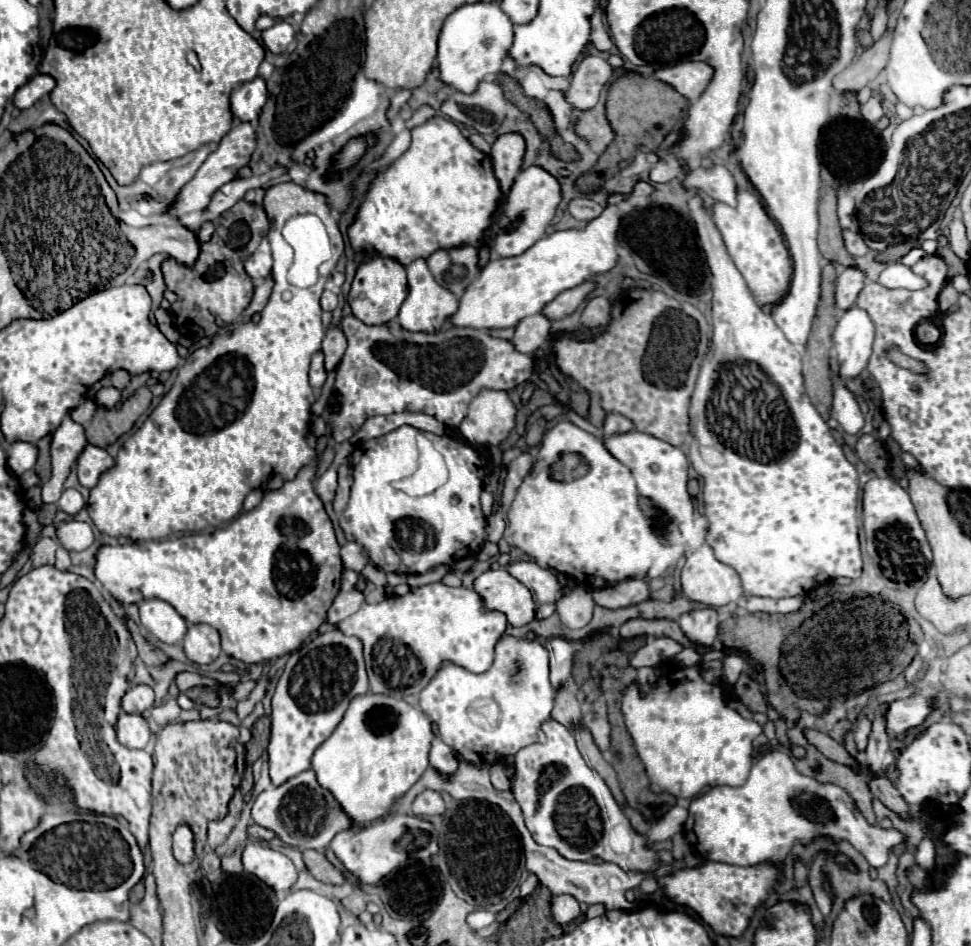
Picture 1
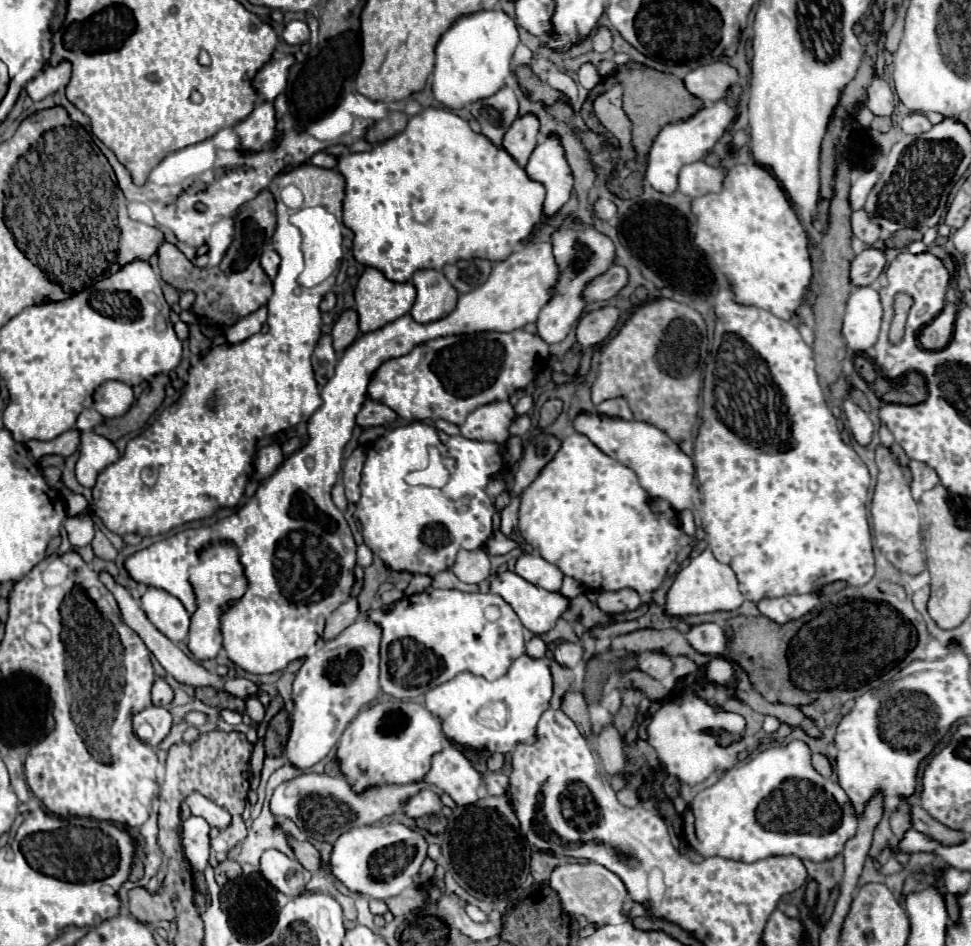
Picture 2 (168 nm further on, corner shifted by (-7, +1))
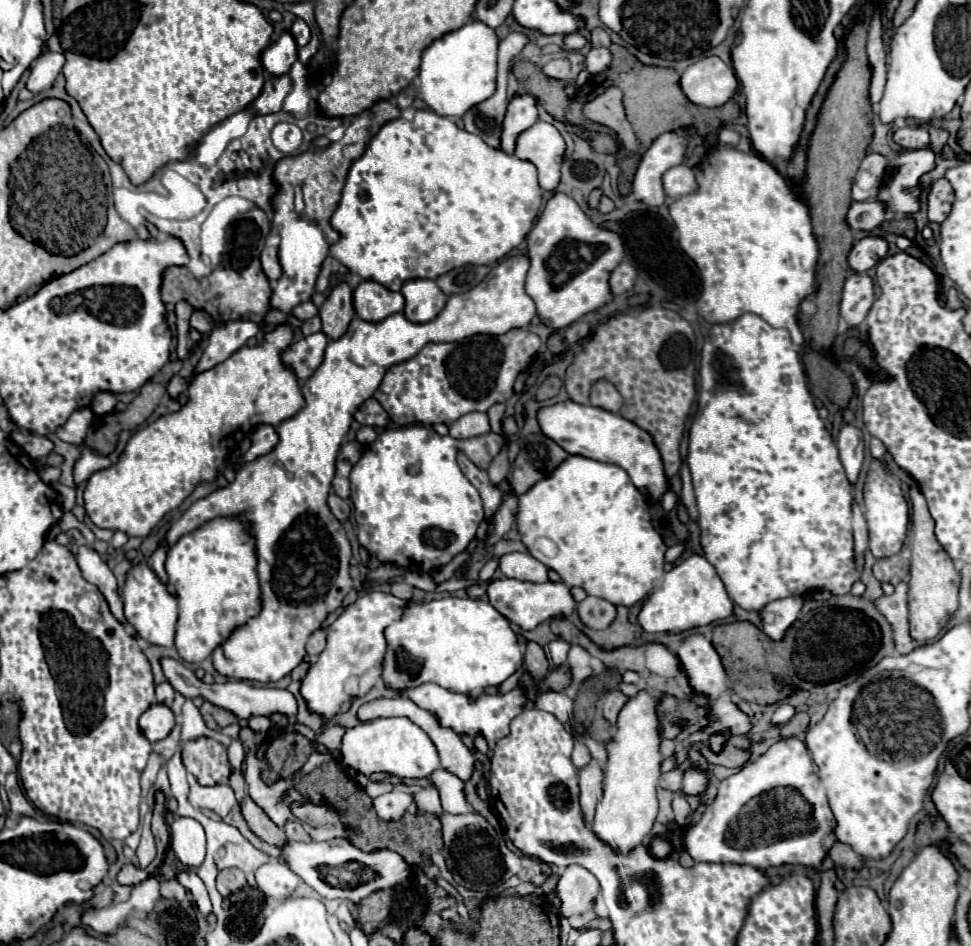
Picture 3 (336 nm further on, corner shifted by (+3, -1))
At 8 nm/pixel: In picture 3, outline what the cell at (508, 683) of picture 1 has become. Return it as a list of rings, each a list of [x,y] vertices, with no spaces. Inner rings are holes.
[[[422,684],[418,688],[410,688],[404,692],[404,696],[408,696],[414,704],[418,704],[420,708],[428,710],[430,714],[434,714],[440,722],[440,726],[444,728],[450,728],[454,730],[456,734],[460,736],[470,736],[470,738],[476,738],[476,736],[484,736],[488,740],[488,744],[494,744],[496,740],[508,736],[508,728],[510,728],[510,722],[520,714],[524,712],[524,706],[528,702],[528,692],[520,686],[516,686],[514,690],[506,692],[506,694],[500,694],[500,692],[492,692],[492,694],[460,694],[460,692],[452,692],[452,690],[446,690],[438,684]]]

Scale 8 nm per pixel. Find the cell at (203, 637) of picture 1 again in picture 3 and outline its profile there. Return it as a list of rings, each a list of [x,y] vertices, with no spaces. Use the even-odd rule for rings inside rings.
[[[216,518],[200,526],[198,530],[182,536],[170,550],[166,558],[168,580],[178,594],[178,626],[176,626],[176,648],[182,660],[200,664],[212,654],[212,650],[224,642],[230,632],[244,624],[248,618],[256,616],[260,610],[260,586],[256,576],[256,550],[254,538],[248,534],[246,524],[236,518]]]

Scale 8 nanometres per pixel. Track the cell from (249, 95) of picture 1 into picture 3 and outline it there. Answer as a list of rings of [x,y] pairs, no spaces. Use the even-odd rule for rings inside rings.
[[[284,32],[276,44],[268,46],[262,52],[262,66],[270,76],[282,76],[288,74],[296,58],[298,58],[296,42],[290,36],[290,32]]]

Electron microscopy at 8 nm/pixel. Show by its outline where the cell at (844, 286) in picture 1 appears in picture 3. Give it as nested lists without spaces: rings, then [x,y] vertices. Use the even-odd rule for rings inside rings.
[[[866,236],[860,242],[854,244],[852,252],[848,254],[848,264],[852,272],[868,272],[872,266],[876,266],[884,256],[888,254],[888,244],[884,238]]]

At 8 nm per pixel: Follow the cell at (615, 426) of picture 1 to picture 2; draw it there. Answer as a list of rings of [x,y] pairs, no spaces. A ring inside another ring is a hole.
[[[626,398],[604,400],[602,404],[596,406],[596,410],[600,414],[606,414],[606,416],[616,416],[616,418],[622,418],[622,420],[632,420],[632,412],[630,412],[630,406],[628,406]]]

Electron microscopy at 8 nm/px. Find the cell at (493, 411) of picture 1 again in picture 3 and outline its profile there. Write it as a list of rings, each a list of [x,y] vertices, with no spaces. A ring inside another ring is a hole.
[[[470,412],[460,416],[460,420],[450,424],[450,436],[452,438],[472,438],[472,436],[482,436],[490,432],[490,422],[488,414],[484,412]]]

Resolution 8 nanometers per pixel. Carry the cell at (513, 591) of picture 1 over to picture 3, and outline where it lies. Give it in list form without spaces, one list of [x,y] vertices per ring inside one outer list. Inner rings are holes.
[[[500,578],[492,580],[488,584],[486,596],[490,604],[510,622],[518,624],[522,630],[534,630],[538,624],[552,620],[552,618],[568,618],[572,610],[576,608],[576,602],[562,582],[544,582],[544,584],[532,584],[532,582],[520,582],[520,580],[510,580],[510,578]]]

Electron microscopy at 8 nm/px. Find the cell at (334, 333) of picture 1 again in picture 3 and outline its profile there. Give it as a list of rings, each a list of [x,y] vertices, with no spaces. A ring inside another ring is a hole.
[[[340,284],[330,292],[330,296],[320,308],[322,332],[330,340],[338,340],[340,336],[344,336],[354,316],[356,312],[352,306],[352,290],[348,288],[348,284]]]

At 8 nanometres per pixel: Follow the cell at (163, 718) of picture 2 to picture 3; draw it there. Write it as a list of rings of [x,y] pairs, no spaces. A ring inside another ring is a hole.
[[[152,704],[138,720],[140,730],[144,732],[144,736],[148,738],[150,744],[166,738],[170,734],[170,730],[174,728],[174,714],[168,706],[162,704]]]

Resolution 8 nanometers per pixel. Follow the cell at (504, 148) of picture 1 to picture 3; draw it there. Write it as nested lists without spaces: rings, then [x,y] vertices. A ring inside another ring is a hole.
[[[516,96],[508,104],[508,112],[504,118],[504,128],[500,136],[500,150],[506,154],[514,154],[516,140],[520,132],[530,128],[538,120],[538,112],[534,108],[532,96]]]

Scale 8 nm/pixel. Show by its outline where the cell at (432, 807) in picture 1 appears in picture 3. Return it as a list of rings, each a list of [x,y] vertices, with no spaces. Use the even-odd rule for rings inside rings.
[[[392,790],[374,800],[374,808],[382,820],[400,820],[412,804],[412,794],[402,790]]]

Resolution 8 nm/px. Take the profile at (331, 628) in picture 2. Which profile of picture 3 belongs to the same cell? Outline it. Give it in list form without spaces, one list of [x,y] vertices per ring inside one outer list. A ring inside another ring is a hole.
[[[318,628],[318,630],[312,632],[312,636],[310,636],[310,640],[308,640],[308,644],[306,644],[306,652],[308,652],[310,656],[318,656],[318,654],[324,650],[324,646],[326,646],[326,632],[324,632],[322,628]]]

